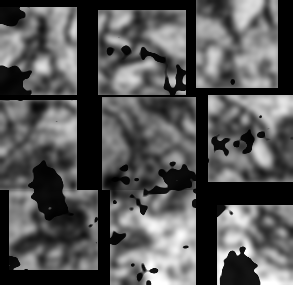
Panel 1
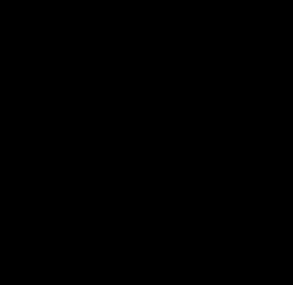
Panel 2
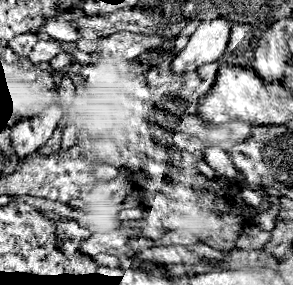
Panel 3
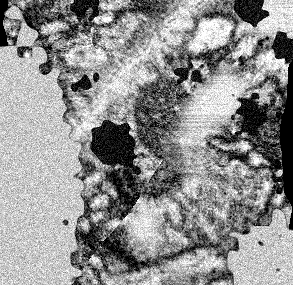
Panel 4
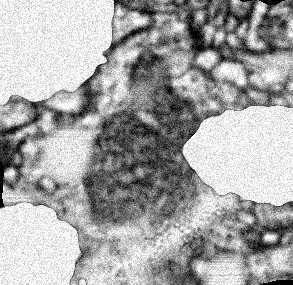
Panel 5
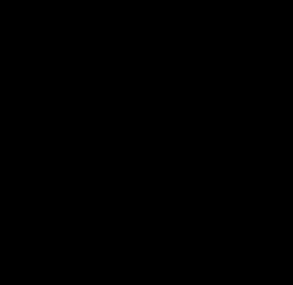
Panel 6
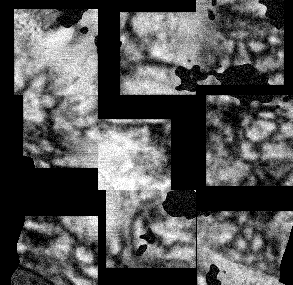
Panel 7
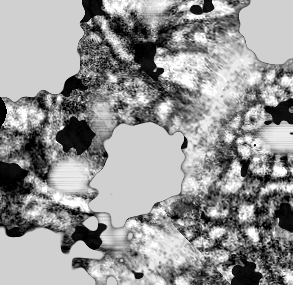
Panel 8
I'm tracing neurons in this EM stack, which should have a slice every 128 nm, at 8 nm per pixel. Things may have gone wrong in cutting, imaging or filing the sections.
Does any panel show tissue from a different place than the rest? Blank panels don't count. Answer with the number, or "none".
none

